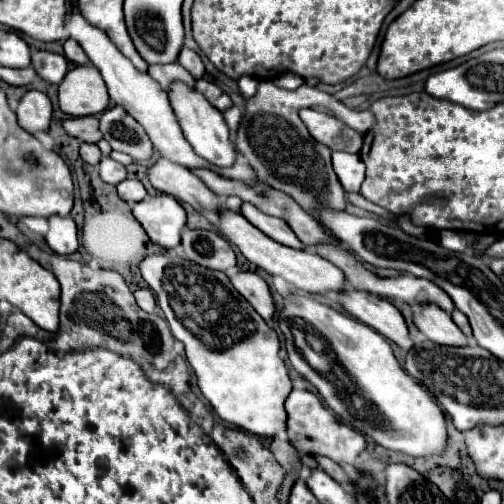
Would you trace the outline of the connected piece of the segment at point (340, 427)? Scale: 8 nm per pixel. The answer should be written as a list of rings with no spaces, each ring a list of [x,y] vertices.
[[[292,390],[290,396],[286,398],[286,412],[288,412],[288,436],[300,454],[320,454],[332,458],[334,462],[354,464],[358,454],[366,448],[364,436],[354,428],[342,424],[328,408],[324,408],[320,398],[308,390]]]

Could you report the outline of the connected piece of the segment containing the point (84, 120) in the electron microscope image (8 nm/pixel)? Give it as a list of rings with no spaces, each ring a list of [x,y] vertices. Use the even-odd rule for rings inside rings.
[[[80,116],[80,118],[66,118],[62,120],[64,130],[82,140],[82,142],[98,142],[102,138],[98,130],[98,118],[96,116]]]

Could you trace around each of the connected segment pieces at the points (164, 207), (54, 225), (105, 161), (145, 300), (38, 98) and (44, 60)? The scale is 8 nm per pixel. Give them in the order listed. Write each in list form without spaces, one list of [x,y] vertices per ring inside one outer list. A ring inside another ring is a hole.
[[[170,194],[144,198],[134,204],[132,214],[154,244],[162,248],[174,248],[180,244],[180,236],[186,226],[186,212]]]
[[[50,216],[50,230],[46,234],[48,246],[58,254],[72,254],[78,250],[78,228],[76,222],[66,216]]]
[[[104,156],[98,164],[100,168],[100,178],[106,182],[106,184],[120,184],[124,178],[126,178],[126,168],[120,164],[120,162],[114,162],[112,158]]]
[[[150,288],[136,290],[136,292],[134,292],[134,298],[136,298],[138,306],[140,306],[144,312],[154,312],[154,310],[156,310],[156,298],[154,298],[154,292],[152,292]]]
[[[30,90],[20,100],[16,114],[20,126],[28,132],[48,132],[52,122],[52,102],[44,92]]]
[[[38,50],[32,54],[32,66],[38,72],[38,76],[50,84],[60,84],[66,76],[68,62],[62,54],[54,54],[48,50]]]

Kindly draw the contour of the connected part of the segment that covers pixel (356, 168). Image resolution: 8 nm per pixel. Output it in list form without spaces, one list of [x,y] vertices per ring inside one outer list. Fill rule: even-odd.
[[[332,152],[332,164],[334,164],[334,172],[338,174],[344,190],[358,192],[364,180],[364,170],[366,170],[360,156],[350,154],[350,152]]]

